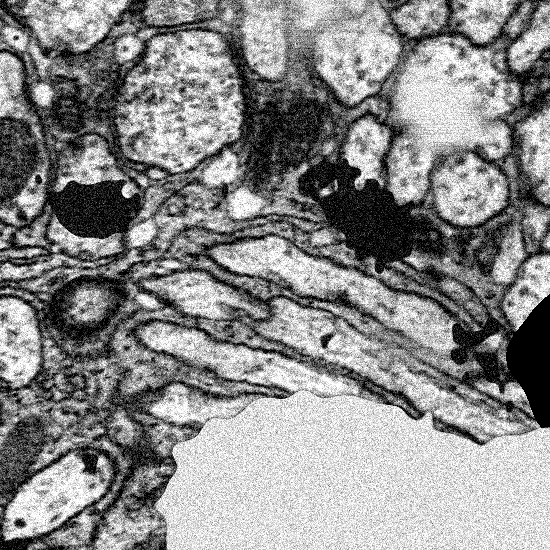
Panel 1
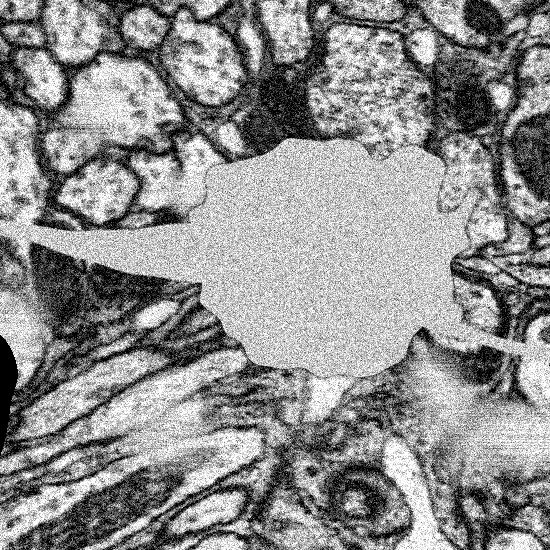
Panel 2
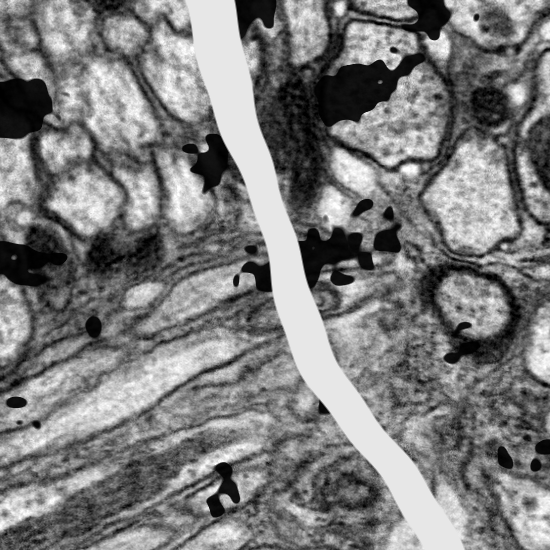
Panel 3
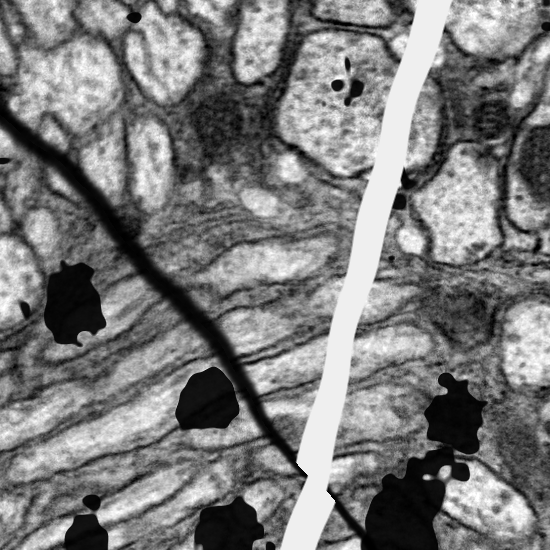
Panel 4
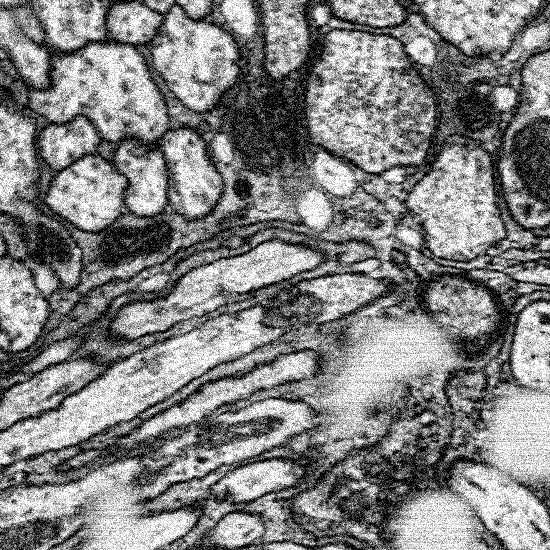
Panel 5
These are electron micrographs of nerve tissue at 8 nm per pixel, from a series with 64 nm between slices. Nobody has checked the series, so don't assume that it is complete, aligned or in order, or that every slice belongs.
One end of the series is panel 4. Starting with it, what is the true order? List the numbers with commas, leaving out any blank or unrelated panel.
4, 1, 5, 3, 2

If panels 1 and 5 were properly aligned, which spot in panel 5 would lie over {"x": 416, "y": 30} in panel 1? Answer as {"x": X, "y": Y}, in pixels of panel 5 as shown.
{"x": 133, "y": 30}

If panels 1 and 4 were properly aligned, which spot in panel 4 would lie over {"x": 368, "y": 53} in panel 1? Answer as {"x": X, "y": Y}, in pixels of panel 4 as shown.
{"x": 155, "y": 58}

